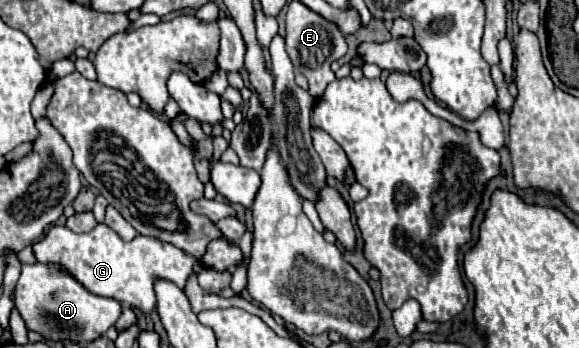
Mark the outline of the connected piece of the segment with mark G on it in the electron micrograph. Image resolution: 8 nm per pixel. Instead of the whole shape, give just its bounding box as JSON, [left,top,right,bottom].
[33,224,195,314]

